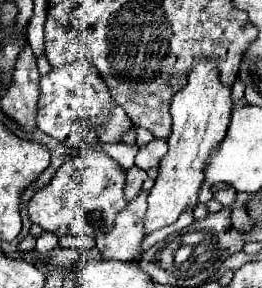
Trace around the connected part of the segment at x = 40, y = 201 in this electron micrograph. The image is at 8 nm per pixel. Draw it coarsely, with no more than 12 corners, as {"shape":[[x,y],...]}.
{"shape":[[99,150],[69,158],[27,204],[57,236],[105,234],[125,170]]}

